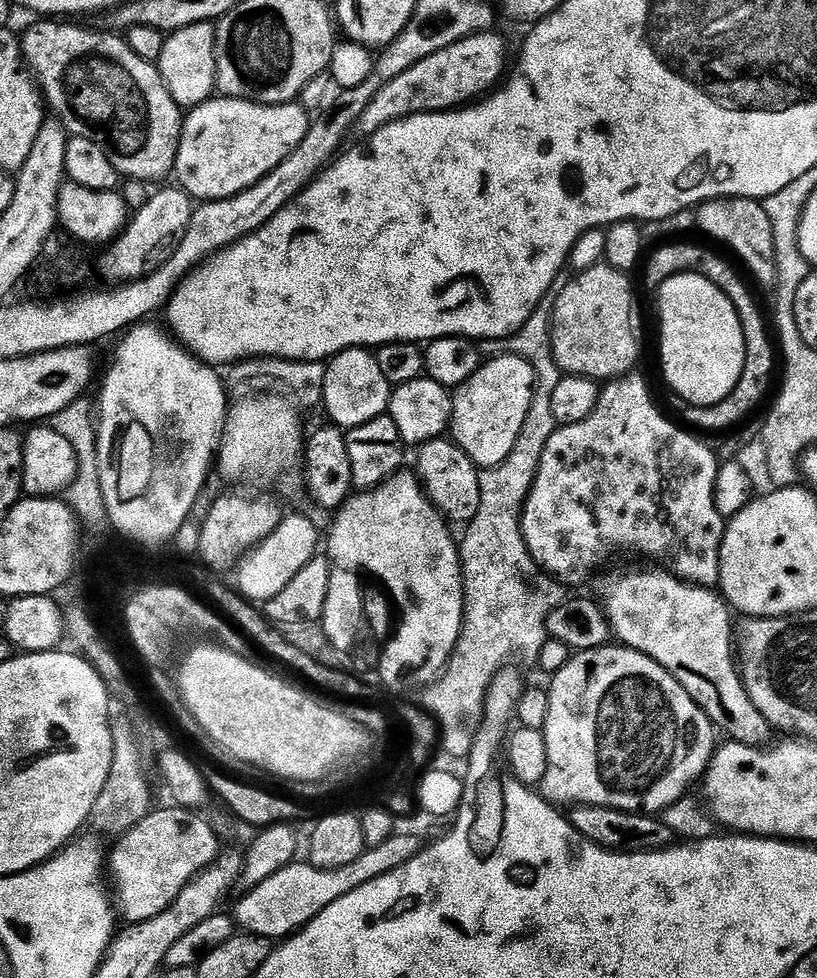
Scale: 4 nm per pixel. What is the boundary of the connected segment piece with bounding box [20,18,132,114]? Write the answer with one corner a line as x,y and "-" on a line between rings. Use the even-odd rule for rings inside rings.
40,18
25,30
20,40
20,49
24,51
25,65
34,77
39,91
47,96
46,108
54,114
57,110
57,75
66,74
75,60
84,56
112,57
112,44
120,44
124,52
132,52
127,39
116,32
99,32
96,28
83,28
80,22
61,22
56,18

